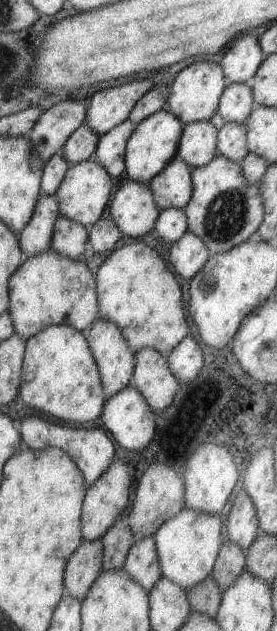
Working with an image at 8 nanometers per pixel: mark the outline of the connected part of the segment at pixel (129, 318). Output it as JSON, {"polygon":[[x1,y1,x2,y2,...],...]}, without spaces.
{"polygon":[[137,241,113,249,96,273,98,315,114,321,121,328,134,353,143,348,153,348,167,356,190,334,183,311,183,293,169,268,155,249]]}

